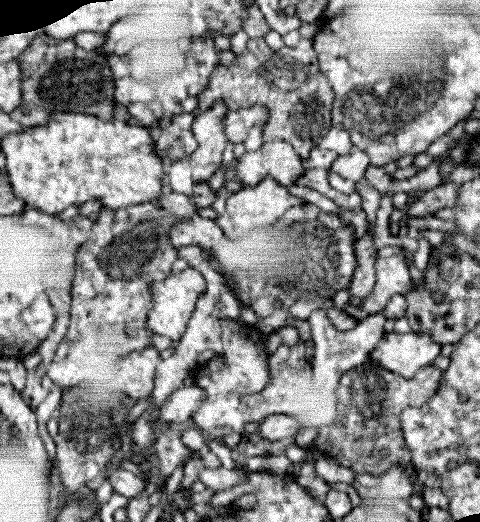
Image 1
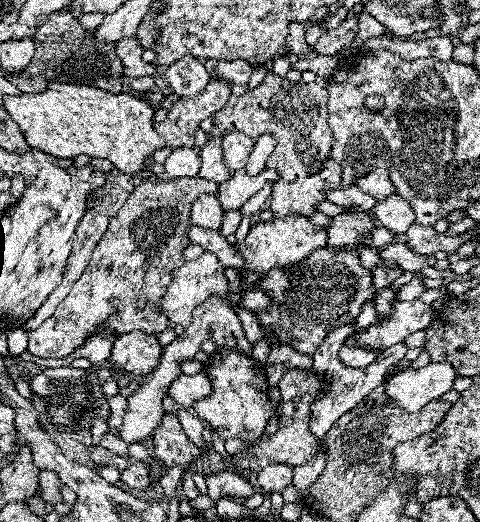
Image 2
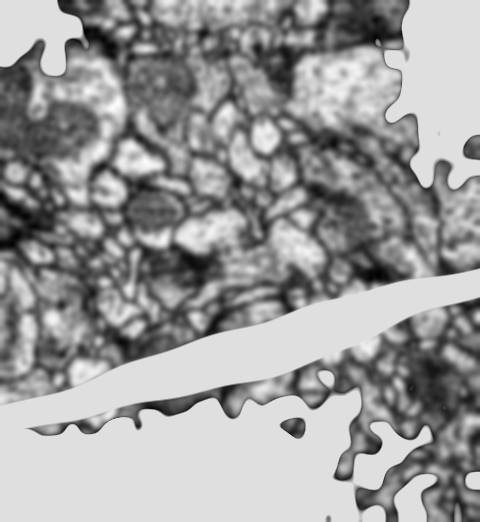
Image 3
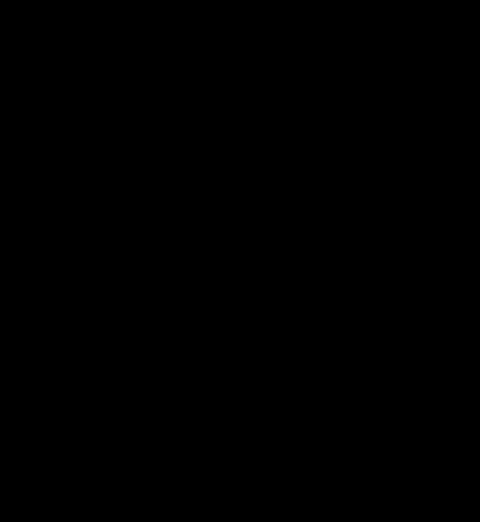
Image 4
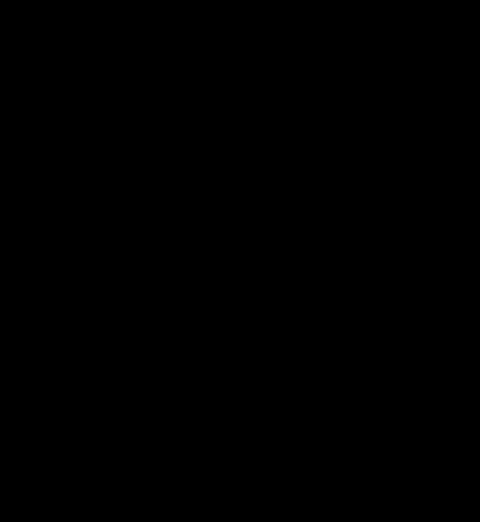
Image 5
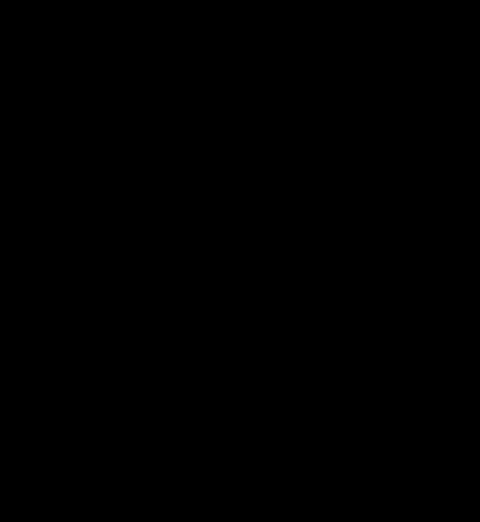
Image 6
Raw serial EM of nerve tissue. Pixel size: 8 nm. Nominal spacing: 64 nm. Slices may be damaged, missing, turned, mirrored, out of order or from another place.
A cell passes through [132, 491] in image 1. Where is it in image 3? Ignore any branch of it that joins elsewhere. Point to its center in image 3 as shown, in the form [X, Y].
[409, 427]

